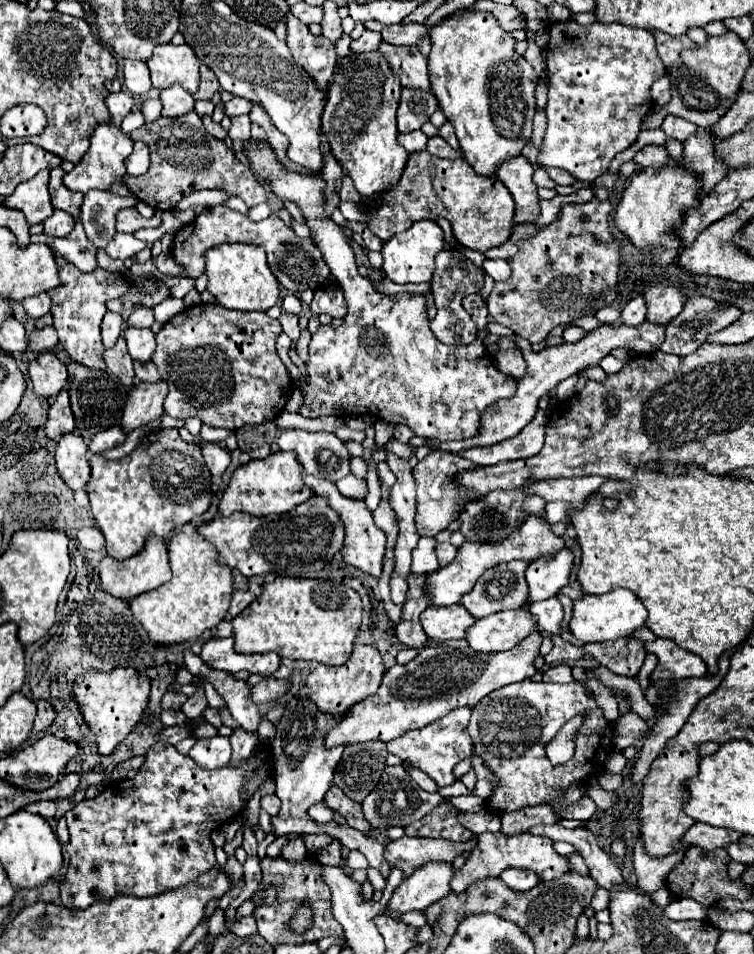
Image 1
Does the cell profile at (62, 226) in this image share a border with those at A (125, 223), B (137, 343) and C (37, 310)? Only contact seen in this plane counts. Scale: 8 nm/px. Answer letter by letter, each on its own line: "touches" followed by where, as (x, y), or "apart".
A: apart
B: apart
C: apart

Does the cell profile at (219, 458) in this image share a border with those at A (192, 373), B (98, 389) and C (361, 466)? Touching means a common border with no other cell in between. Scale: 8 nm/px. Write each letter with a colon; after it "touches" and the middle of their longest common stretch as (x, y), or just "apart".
A: apart
B: apart
C: apart

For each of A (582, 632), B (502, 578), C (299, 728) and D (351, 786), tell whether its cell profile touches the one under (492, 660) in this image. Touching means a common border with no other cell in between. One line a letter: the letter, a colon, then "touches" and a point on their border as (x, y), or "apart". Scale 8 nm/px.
A: apart
B: apart
C: touches (329, 731)
D: touches (366, 741)

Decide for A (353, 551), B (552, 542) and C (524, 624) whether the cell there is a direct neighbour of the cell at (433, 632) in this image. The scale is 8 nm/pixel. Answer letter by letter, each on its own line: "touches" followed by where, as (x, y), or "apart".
A: apart
B: touches (444, 606)
C: touches (468, 627)

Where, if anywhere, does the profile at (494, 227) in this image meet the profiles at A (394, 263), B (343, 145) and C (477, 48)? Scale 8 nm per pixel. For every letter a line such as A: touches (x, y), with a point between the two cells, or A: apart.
A: touches (409, 227)
B: touches (401, 173)
C: touches (473, 169)

